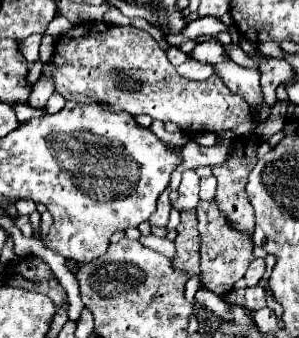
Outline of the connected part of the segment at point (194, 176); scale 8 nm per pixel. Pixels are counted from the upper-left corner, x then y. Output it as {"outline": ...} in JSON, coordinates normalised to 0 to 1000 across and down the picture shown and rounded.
{"outline":[[[649,500],[615,506],[609,518],[609,541],[595,559],[595,589],[582,595],[582,612],[595,624],[622,624],[622,618],[649,618],[662,607],[662,565],[669,565],[669,524]]]}

